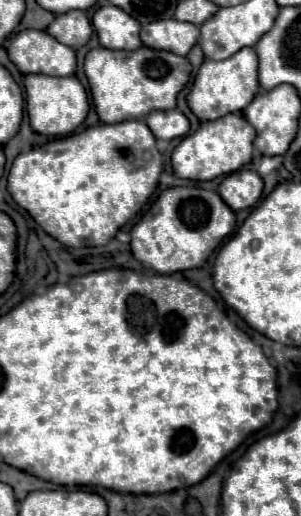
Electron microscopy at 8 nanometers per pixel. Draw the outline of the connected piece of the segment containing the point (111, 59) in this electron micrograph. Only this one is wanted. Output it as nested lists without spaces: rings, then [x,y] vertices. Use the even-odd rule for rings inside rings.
[[[141,46],[139,50],[95,48],[85,56],[85,74],[99,118],[105,124],[125,122],[127,118],[147,118],[153,110],[171,110],[177,106],[177,94],[187,86],[191,64],[185,56]]]

